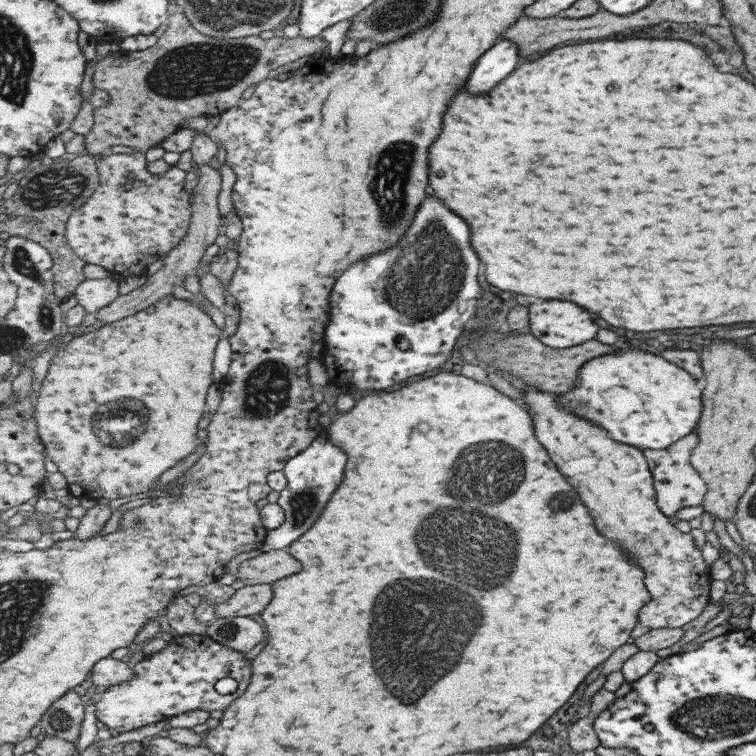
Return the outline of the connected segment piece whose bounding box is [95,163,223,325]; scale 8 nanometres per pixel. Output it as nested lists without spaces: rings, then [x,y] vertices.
[[[201,163],[197,165],[200,175],[198,184],[192,191],[193,220],[188,234],[171,252],[168,252],[164,259],[163,268],[148,276],[143,286],[137,287],[126,295],[119,295],[119,298],[116,298],[109,306],[98,311],[95,314],[96,320],[100,320],[106,325],[137,314],[144,308],[161,300],[165,295],[175,294],[177,288],[183,288],[185,276],[187,274],[195,275],[195,272],[197,272],[197,267],[199,267],[203,256],[205,256],[205,250],[215,243],[217,237],[223,232],[221,228],[221,214],[219,214],[219,202],[217,202],[219,194],[221,194],[221,174],[219,169],[216,170]]]

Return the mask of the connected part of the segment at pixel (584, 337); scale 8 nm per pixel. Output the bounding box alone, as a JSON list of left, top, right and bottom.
[531,300,597,349]

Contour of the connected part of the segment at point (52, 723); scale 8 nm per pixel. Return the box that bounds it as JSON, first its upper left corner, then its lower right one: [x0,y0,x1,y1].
[40,690,85,743]

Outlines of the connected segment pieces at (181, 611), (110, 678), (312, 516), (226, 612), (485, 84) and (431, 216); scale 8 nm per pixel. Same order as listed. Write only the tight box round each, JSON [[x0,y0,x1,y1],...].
[[166,597,208,635],[92,657,135,689],[262,433,347,552],[216,584,273,618],[469,39,519,96],[320,188,481,392]]

